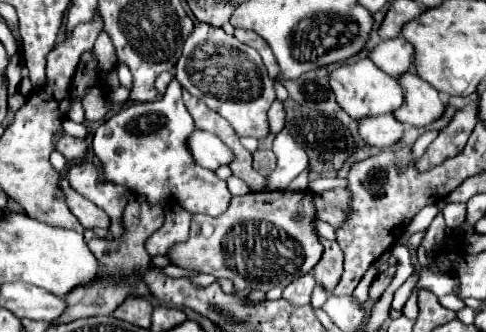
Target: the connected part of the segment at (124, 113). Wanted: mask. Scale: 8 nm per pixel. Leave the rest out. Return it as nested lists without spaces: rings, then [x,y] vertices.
[[[173,79],[167,93],[149,103],[127,103],[93,135],[93,151],[105,181],[143,195],[149,205],[181,205],[189,213],[221,215],[231,201],[227,183],[195,163],[187,139],[195,131],[193,117],[181,101],[181,85]]]

